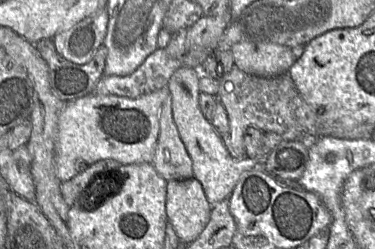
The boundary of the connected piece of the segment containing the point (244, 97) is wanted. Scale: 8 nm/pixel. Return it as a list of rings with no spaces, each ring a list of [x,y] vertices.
[[[234,65],[218,82],[216,98],[225,108],[229,121],[228,131],[220,137],[232,158],[242,159],[246,156],[243,136],[249,126],[263,132],[275,132],[284,141],[302,137],[301,129],[290,108],[292,98],[299,92],[288,73],[261,77],[246,73]]]

